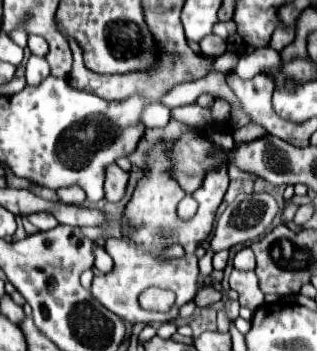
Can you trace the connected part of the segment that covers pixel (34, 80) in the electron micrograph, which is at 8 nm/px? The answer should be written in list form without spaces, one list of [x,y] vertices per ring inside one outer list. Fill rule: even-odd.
[[[31,56],[27,62],[27,84],[39,84],[49,74],[49,64],[43,56]]]

